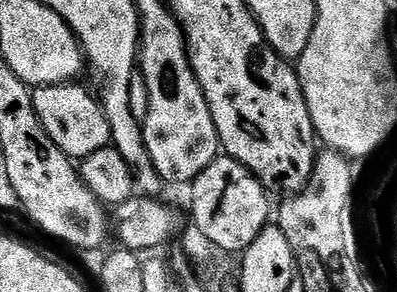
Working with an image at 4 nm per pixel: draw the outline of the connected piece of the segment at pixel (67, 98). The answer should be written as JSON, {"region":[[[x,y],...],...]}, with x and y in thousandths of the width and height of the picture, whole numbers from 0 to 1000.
{"region":[[[196,284],[161,291],[108,291],[83,308],[86,377],[111,435],[111,449],[179,545],[204,545],[252,517],[280,493],[272,408],[254,356],[224,301],[204,305]]]}

